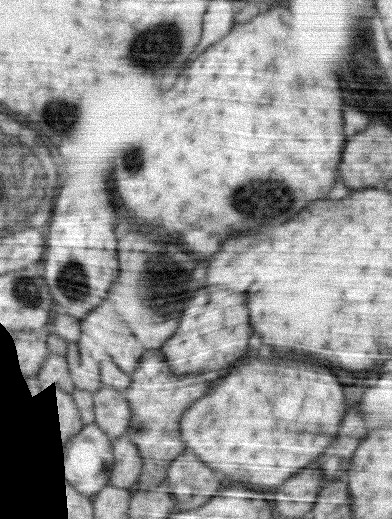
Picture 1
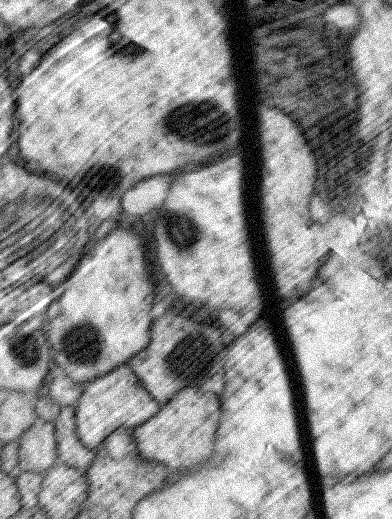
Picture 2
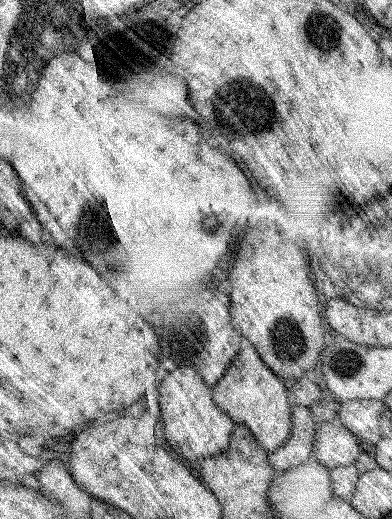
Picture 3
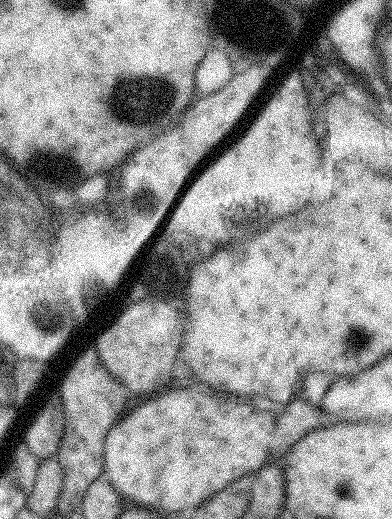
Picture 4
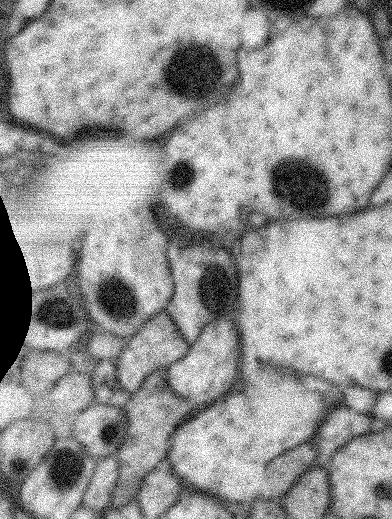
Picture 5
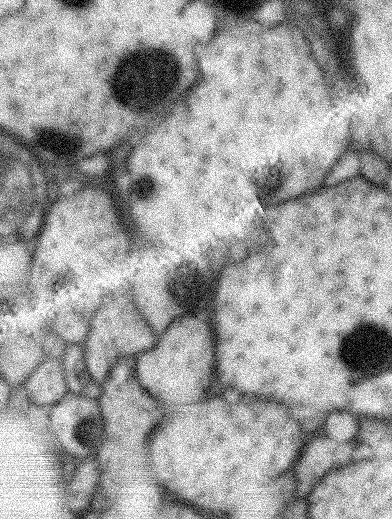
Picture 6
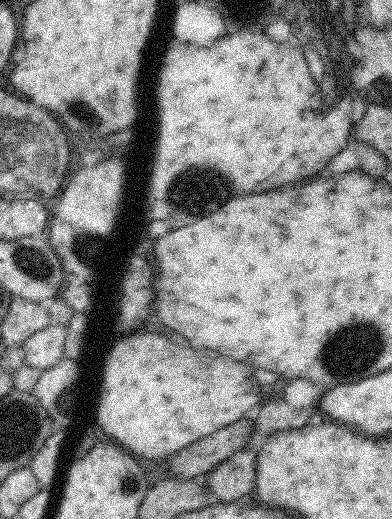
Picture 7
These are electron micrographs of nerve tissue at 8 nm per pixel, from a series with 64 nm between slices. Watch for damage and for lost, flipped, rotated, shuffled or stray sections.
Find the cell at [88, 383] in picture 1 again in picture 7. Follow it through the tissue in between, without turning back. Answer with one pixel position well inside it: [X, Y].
[44, 350]

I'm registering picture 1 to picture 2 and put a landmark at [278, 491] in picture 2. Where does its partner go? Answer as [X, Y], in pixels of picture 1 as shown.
[313, 399]

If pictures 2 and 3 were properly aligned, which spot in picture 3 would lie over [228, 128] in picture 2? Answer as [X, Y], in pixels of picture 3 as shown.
[216, 108]

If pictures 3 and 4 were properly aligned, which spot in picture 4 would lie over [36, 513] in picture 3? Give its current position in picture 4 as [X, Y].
[313, 454]

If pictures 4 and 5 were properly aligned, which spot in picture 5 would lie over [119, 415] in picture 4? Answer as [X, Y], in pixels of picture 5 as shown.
[181, 421]

